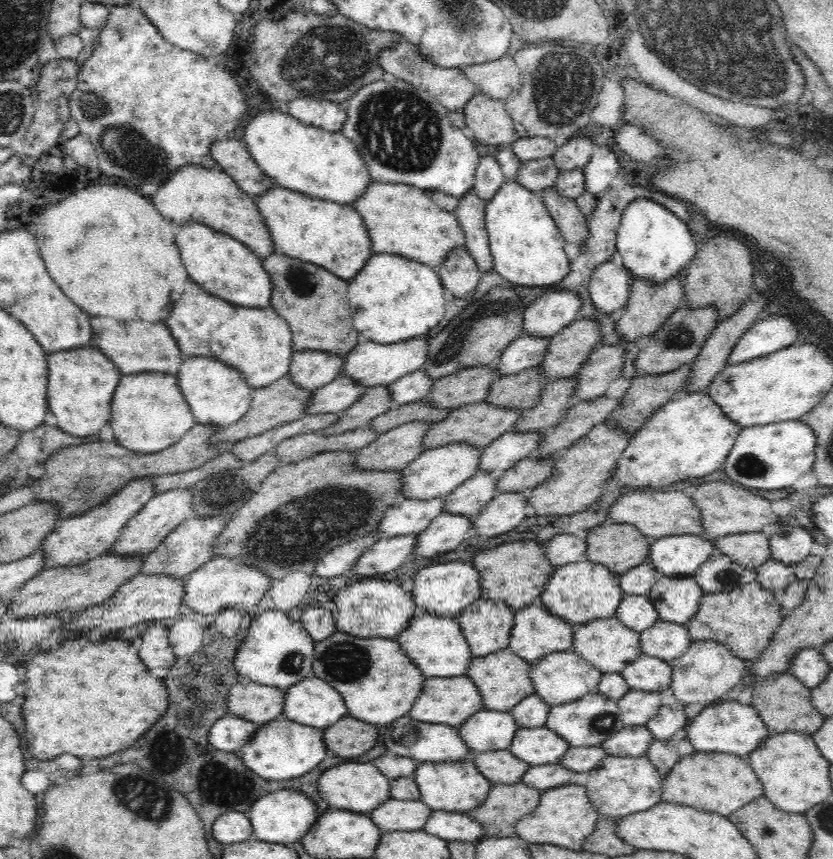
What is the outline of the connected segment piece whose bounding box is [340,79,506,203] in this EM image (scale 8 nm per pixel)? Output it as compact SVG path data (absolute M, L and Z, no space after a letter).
M382 79L359 88L352 98L346 100L345 109L348 120L344 122L340 132L356 145L371 179L376 182L410 185L428 192L438 190L456 198L462 198L466 192L472 190L487 203L506 180L496 156L481 157L472 143L473 140L450 122L450 111L425 88L400 79L390 82Z

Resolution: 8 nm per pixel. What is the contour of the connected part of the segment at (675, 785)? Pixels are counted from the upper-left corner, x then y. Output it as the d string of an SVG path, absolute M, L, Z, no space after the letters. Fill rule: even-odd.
M695 751L680 757L674 768L667 772L662 781L661 802L696 807L728 817L762 796L762 783L746 758L730 753Z

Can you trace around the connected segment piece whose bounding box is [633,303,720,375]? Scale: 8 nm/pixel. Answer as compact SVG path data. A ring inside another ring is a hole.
M682 303L653 335L642 342L640 352L633 362L634 367L641 374L661 375L693 363L719 323L718 311L714 306L690 308Z

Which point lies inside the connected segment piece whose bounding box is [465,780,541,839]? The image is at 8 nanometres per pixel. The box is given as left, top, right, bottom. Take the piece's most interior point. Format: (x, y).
(504, 805)

